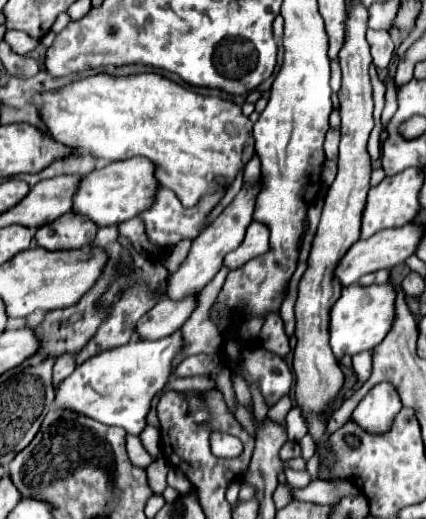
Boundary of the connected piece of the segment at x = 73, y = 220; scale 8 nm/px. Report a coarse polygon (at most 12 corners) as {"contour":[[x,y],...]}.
{"contour":[[66,213],[36,231],[40,247],[82,249],[98,225]]}

